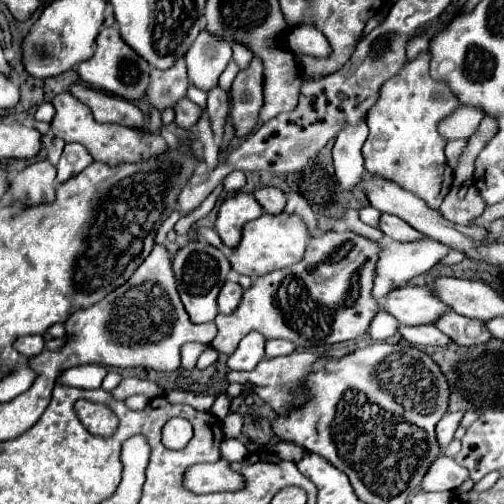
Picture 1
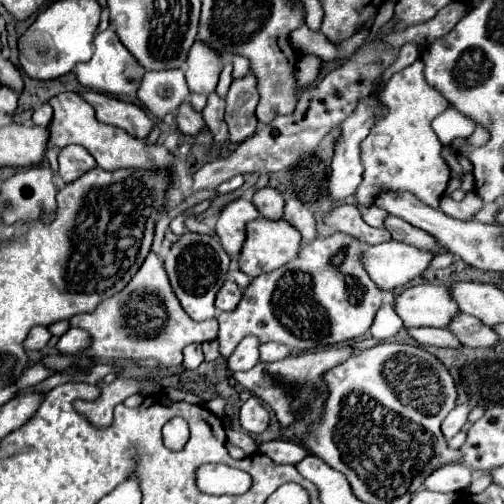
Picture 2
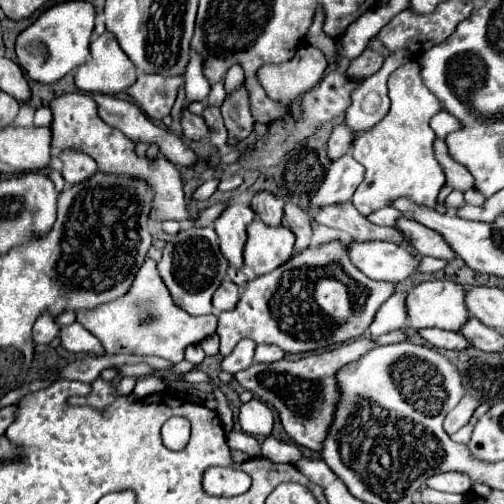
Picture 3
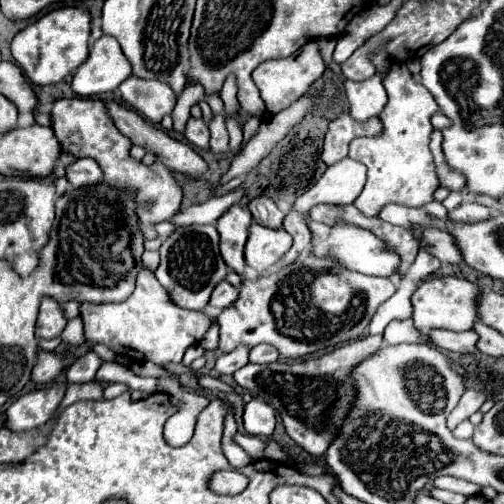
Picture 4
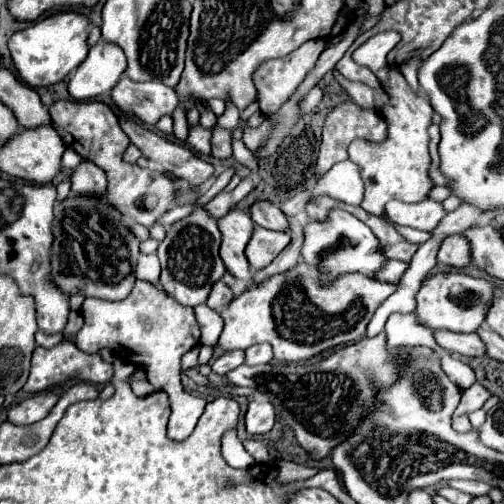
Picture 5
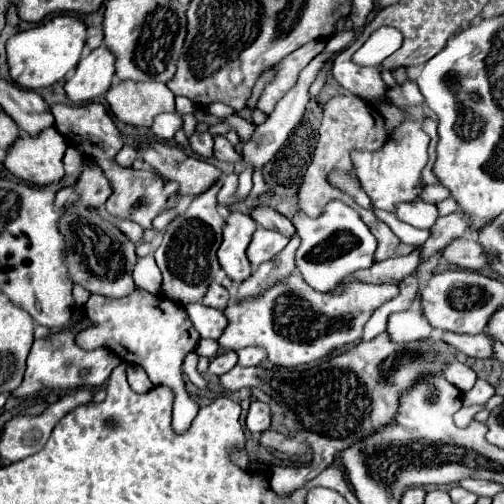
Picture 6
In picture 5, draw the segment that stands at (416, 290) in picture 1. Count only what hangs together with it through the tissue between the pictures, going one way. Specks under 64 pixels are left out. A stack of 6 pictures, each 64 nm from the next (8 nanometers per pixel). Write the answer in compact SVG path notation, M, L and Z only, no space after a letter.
M436 274L428 278L422 288L416 294L416 318L422 326L428 326L432 330L444 328L452 332L476 332L476 328L482 324L486 308L490 300L494 298L496 290L488 280L472 278L466 274Z

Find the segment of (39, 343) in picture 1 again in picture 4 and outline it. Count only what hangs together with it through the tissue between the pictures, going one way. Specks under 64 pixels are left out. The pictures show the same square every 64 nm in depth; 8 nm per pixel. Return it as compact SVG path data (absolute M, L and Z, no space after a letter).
M44 298L36 322L36 338L52 340L62 334L64 326L66 326L66 318L62 314L60 304L56 304L56 300L52 298Z

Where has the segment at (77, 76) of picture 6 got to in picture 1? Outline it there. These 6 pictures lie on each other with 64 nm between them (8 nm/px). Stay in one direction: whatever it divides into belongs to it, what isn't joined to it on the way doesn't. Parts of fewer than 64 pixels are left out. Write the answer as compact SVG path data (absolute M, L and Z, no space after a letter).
M116 26L104 28L98 34L98 38L96 38L96 52L94 52L92 58L84 60L78 66L78 74L92 88L106 90L106 92L116 94L116 96L122 96L126 100L146 102L146 88L150 84L150 64L140 54L136 54L122 40L122 36L120 36L120 32L118 32Z

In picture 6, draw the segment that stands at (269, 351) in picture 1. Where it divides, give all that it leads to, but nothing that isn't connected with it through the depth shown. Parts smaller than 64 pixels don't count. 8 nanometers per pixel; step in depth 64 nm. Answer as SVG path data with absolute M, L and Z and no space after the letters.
M250 346L250 348L242 348L238 352L238 364L240 366L258 366L264 360L266 360L266 350L264 348Z

